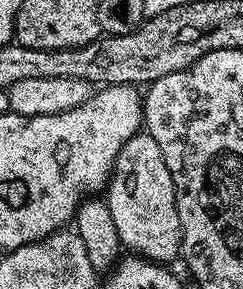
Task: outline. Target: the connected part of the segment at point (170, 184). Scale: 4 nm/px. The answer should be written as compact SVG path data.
M146 131L135 133L122 143L122 151L118 151L118 159L106 186L106 200L114 227L118 230L118 239L129 254L157 263L172 263L168 261L181 256L174 179L170 179L158 143L154 143Z

